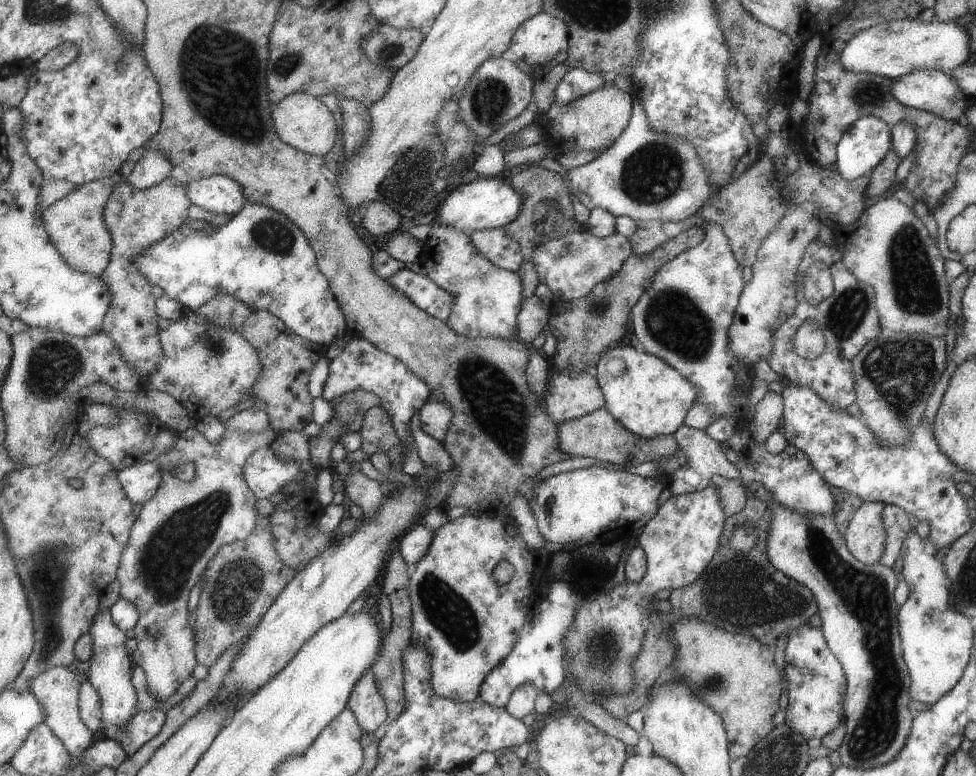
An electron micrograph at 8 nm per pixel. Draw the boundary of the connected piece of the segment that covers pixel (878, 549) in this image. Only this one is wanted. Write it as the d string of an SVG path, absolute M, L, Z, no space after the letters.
M862 501L843 535L850 553L864 565L877 563L884 553L883 507L877 501Z

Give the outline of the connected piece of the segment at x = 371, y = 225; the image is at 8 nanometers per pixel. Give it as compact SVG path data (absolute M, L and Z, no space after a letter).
M373 201L368 204L368 208L360 221L369 234L381 236L387 232L393 234L397 231L400 219L401 216L397 210L388 204Z

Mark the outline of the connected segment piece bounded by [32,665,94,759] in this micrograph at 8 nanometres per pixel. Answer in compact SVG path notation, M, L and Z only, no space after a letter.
M56 666L47 672L35 677L32 682L34 695L42 702L42 708L46 710L45 722L60 736L67 745L68 751L77 759L93 744L93 733L83 720L80 711L81 682L75 679L72 669L64 666Z

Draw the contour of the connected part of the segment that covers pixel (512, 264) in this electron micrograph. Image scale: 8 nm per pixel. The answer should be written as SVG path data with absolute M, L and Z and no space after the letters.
M504 227L473 231L470 239L474 247L500 269L517 272L522 264L519 244L505 234Z

